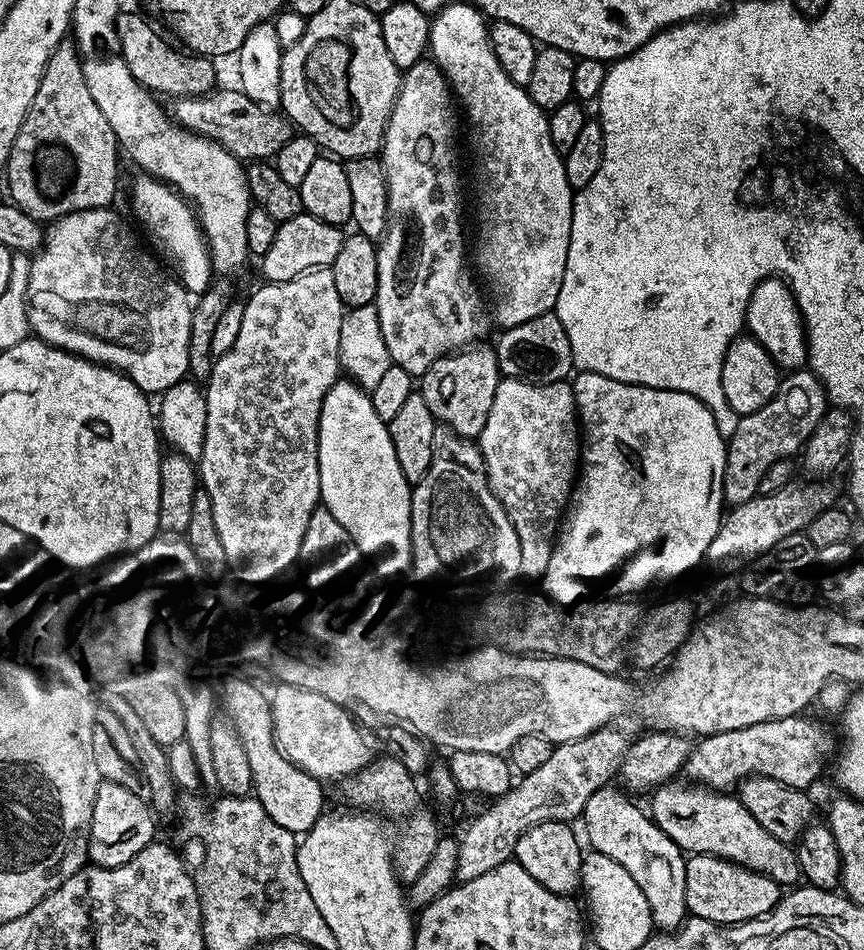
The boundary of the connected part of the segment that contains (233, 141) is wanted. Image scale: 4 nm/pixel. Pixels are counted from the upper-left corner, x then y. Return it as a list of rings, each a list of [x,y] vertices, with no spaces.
[[[219,89],[207,92],[205,96],[182,96],[173,99],[171,104],[170,115],[177,124],[188,128],[191,132],[197,132],[200,136],[205,136],[207,140],[221,144],[227,152],[234,154],[241,162],[271,161],[276,152],[282,150],[282,146],[294,135],[293,125],[279,111],[255,104],[244,92]]]

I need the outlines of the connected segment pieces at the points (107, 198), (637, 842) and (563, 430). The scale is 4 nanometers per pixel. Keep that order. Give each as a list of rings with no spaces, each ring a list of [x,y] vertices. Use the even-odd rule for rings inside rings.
[[[68,38],[58,45],[54,54],[50,54],[50,62],[46,62],[46,70],[40,79],[38,94],[34,94],[34,102],[18,130],[18,138],[14,138],[14,146],[8,156],[6,171],[11,203],[39,222],[61,220],[63,216],[82,210],[107,208],[116,196],[116,175],[120,172],[120,164],[116,161],[116,135],[114,130],[110,130],[110,122],[106,122],[102,110],[98,110],[98,102],[94,102],[90,94],[90,86],[86,86],[84,60],[79,54],[77,45]]]
[[[616,786],[599,788],[586,802],[582,823],[588,831],[591,851],[614,858],[618,866],[630,870],[630,878],[642,886],[650,902],[653,925],[660,930],[675,930],[689,915],[686,900],[686,854],[662,831],[647,811],[628,800],[629,795]]]
[[[502,378],[498,382],[498,390],[494,390],[494,402],[490,405],[490,414],[486,417],[486,426],[482,426],[482,434],[478,438],[480,457],[484,460],[484,472],[488,475],[488,485],[490,490],[502,502],[514,530],[518,534],[518,550],[522,550],[522,573],[525,577],[536,576],[542,578],[550,566],[550,554],[556,547],[556,537],[558,535],[558,525],[564,518],[565,511],[572,499],[572,489],[578,479],[578,469],[580,466],[580,449],[582,447],[582,429],[578,423],[576,415],[576,403],[572,386],[568,380],[559,380],[542,384],[530,380],[519,378]]]

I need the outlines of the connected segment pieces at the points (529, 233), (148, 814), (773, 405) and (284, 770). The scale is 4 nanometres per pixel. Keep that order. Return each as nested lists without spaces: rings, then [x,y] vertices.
[[[452,2],[445,3],[444,7],[440,9],[439,12],[435,13],[431,17],[430,20],[430,27],[428,30],[428,46],[430,49],[430,56],[431,59],[435,60],[436,65],[439,66],[439,68],[442,69],[444,72],[444,77],[448,80],[449,85],[452,89],[452,95],[455,97],[455,99],[458,101],[459,107],[462,109],[463,115],[464,112],[466,115],[468,115],[468,124],[470,127],[472,127],[472,140],[474,143],[476,143],[476,160],[480,165],[477,166],[476,172],[476,184],[478,187],[481,188],[482,191],[488,192],[488,232],[484,232],[480,236],[480,247],[477,248],[476,254],[480,259],[475,259],[474,262],[474,268],[477,273],[482,277],[484,275],[483,283],[486,285],[488,283],[488,288],[490,291],[492,291],[492,296],[496,301],[491,301],[490,304],[490,316],[493,321],[496,320],[498,323],[500,323],[499,327],[501,329],[505,328],[513,328],[514,326],[518,326],[522,322],[530,322],[530,318],[538,318],[542,314],[546,314],[547,312],[553,311],[555,309],[556,303],[558,302],[558,290],[562,290],[562,278],[564,277],[564,271],[566,270],[566,254],[568,253],[568,247],[570,246],[570,226],[572,225],[572,197],[574,195],[574,190],[570,186],[570,182],[566,182],[566,170],[564,169],[564,157],[560,153],[560,151],[557,150],[557,148],[554,146],[554,142],[550,142],[550,126],[548,125],[548,117],[549,113],[545,112],[544,109],[538,107],[536,103],[530,98],[530,94],[528,93],[527,87],[523,84],[515,84],[512,79],[506,74],[506,70],[502,70],[502,62],[498,62],[498,58],[494,54],[494,50],[492,49],[492,43],[490,42],[490,38],[488,37],[488,29],[490,27],[489,21],[486,19],[484,13],[479,12],[475,6],[473,6],[470,2],[464,2],[464,4],[452,4]]]
[[[103,783],[96,796],[92,819],[92,837],[88,847],[91,863],[98,868],[117,868],[130,862],[157,839],[156,823],[158,820],[149,801],[138,798],[134,790],[126,790],[126,786],[121,784]]]
[[[792,370],[781,379],[778,390],[762,410],[743,413],[733,430],[732,436],[727,437],[726,447],[726,470],[724,471],[724,481],[722,490],[724,491],[725,505],[735,506],[742,502],[750,502],[757,496],[759,483],[762,476],[766,474],[767,468],[773,466],[780,459],[792,460],[803,449],[804,444],[814,434],[814,426],[822,418],[822,414],[828,411],[830,401],[824,392],[824,387],[820,384],[820,379],[811,370]]]
[[[228,680],[225,684],[223,681],[222,708],[228,711],[227,719],[235,725],[236,732],[246,746],[246,754],[250,757],[250,770],[254,770],[256,783],[255,799],[262,802],[266,814],[270,814],[270,818],[274,818],[282,830],[303,834],[316,825],[320,816],[325,815],[325,785],[306,774],[306,770],[290,763],[288,757],[280,751],[273,705],[270,696],[248,680]]]

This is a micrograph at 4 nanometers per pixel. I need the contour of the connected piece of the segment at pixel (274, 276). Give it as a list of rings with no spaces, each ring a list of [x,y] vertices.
[[[305,211],[289,220],[279,221],[270,250],[258,260],[263,279],[269,284],[290,282],[290,278],[298,278],[303,272],[331,266],[334,258],[338,258],[338,250],[342,250],[345,235],[341,225],[322,222]]]

